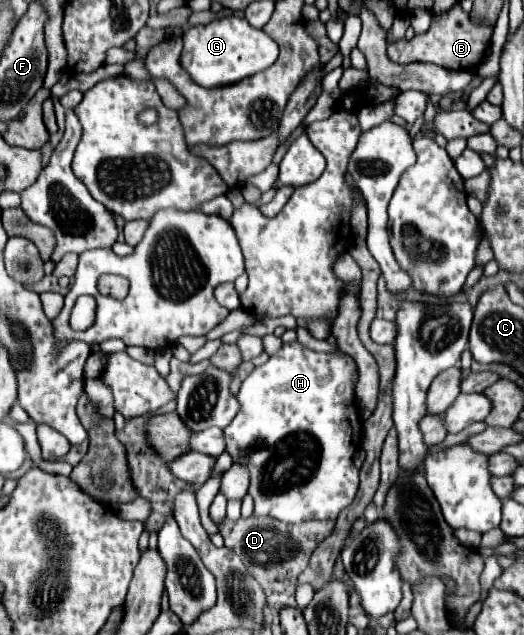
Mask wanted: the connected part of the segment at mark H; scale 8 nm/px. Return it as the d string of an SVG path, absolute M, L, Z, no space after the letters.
M298 340L282 344L282 348L268 358L266 364L254 368L254 372L242 382L242 388L238 392L238 404L240 410L234 416L234 420L224 428L224 440L226 440L226 452L232 456L234 464L244 464L250 472L250 488L248 494L254 498L254 516L270 516L274 520L286 522L286 524L300 524L300 522L310 522L310 520L336 520L342 508L352 504L356 490L358 490L358 468L354 466L354 452L360 446L360 436L362 436L362 426L360 426L360 410L354 402L354 374L356 366L354 360L342 352L338 354L324 354L324 352L314 352L302 346Z

